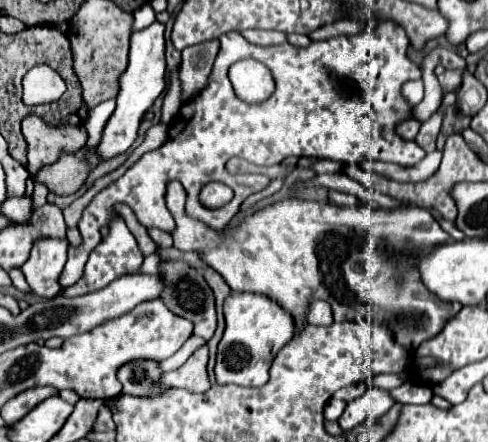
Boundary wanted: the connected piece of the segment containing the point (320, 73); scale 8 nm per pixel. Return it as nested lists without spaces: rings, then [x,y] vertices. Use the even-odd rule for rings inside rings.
[[[379,21],[377,29],[367,27],[363,33],[359,35],[339,35],[339,37],[331,37],[325,41],[313,41],[309,47],[295,47],[291,43],[283,43],[283,45],[255,45],[249,43],[241,33],[231,31],[221,35],[221,49],[217,53],[217,59],[213,63],[213,71],[209,75],[209,83],[207,87],[193,97],[189,103],[185,103],[181,107],[181,111],[177,113],[177,117],[171,121],[169,125],[169,139],[165,141],[165,145],[161,145],[155,151],[145,153],[135,165],[131,165],[125,175],[121,175],[115,183],[111,183],[109,187],[105,187],[103,191],[99,191],[93,197],[93,203],[89,203],[89,207],[85,207],[85,215],[79,219],[79,231],[81,231],[81,245],[73,247],[69,245],[69,261],[61,273],[61,287],[69,287],[73,285],[81,273],[83,267],[87,263],[87,255],[93,251],[93,247],[97,247],[99,243],[99,229],[109,225],[115,217],[117,217],[117,203],[125,203],[133,209],[133,213],[137,215],[139,223],[145,225],[147,229],[157,227],[161,231],[173,233],[175,229],[175,219],[169,213],[169,209],[165,207],[165,187],[169,181],[177,179],[187,195],[187,215],[195,217],[203,223],[207,223],[213,229],[223,229],[239,211],[237,201],[229,201],[225,207],[219,209],[205,209],[197,195],[199,189],[209,183],[209,181],[219,181],[225,183],[229,187],[233,187],[233,177],[227,173],[225,163],[231,157],[241,157],[245,161],[257,163],[259,167],[269,167],[269,165],[277,165],[281,163],[285,157],[315,157],[315,159],[333,159],[333,161],[341,161],[345,165],[357,163],[361,165],[367,159],[377,159],[377,161],[391,161],[391,163],[399,163],[399,165],[415,165],[425,157],[425,151],[415,143],[415,141],[405,141],[399,135],[395,135],[395,125],[409,119],[411,107],[403,101],[401,97],[401,85],[413,80],[413,73],[420,73],[419,67],[413,64],[407,57],[407,47],[409,47],[409,37],[405,33],[405,29],[393,21]],[[243,59],[257,59],[263,65],[269,67],[273,79],[275,79],[275,91],[269,99],[261,101],[259,105],[247,105],[245,101],[241,101],[229,81],[229,67],[237,61]]]

